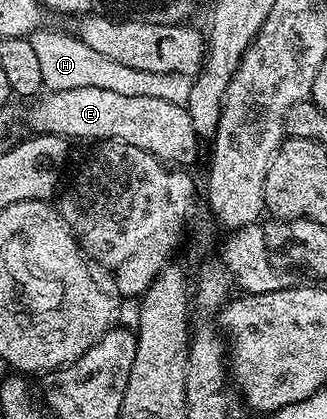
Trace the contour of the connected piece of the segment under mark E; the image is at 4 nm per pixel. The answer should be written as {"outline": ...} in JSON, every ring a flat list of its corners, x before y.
{"outline":[[80,88,79,90,46,91,32,101,33,109,29,112,29,124,32,131,47,136,63,136,70,141,93,140,104,142,118,140,131,146,139,146,139,150,147,150,152,156,159,157,170,166,189,166,197,160,197,143,199,137,189,117,188,107,172,104,163,98,150,96,132,96,131,94,115,94,113,90,98,88]]}

